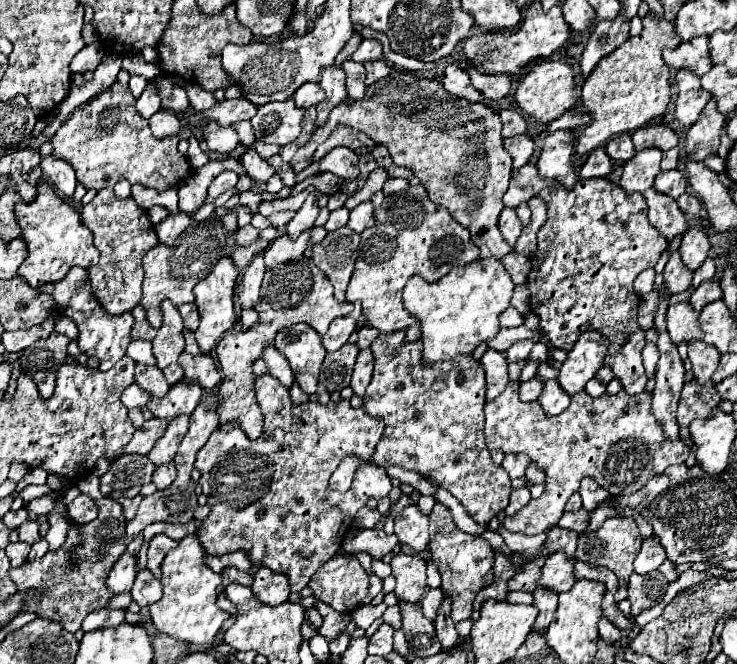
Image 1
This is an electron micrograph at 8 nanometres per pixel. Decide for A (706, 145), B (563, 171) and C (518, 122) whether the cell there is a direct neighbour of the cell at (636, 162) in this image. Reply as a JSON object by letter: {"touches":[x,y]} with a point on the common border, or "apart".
{"A":"apart","B":"apart","C":"apart"}

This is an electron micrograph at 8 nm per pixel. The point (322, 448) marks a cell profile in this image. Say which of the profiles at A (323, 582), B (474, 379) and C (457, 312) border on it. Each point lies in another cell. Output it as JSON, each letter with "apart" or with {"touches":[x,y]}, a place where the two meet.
{"A":{"touches":[318,569]},"B":{"touches":[380,437]},"C":"apart"}

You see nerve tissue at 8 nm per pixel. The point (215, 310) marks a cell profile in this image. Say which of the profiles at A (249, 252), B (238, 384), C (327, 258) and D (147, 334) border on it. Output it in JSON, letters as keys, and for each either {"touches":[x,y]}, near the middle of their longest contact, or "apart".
{"A":{"touches":[234,262]},"B":{"touches":[222,337]},"C":"apart","D":"apart"}

